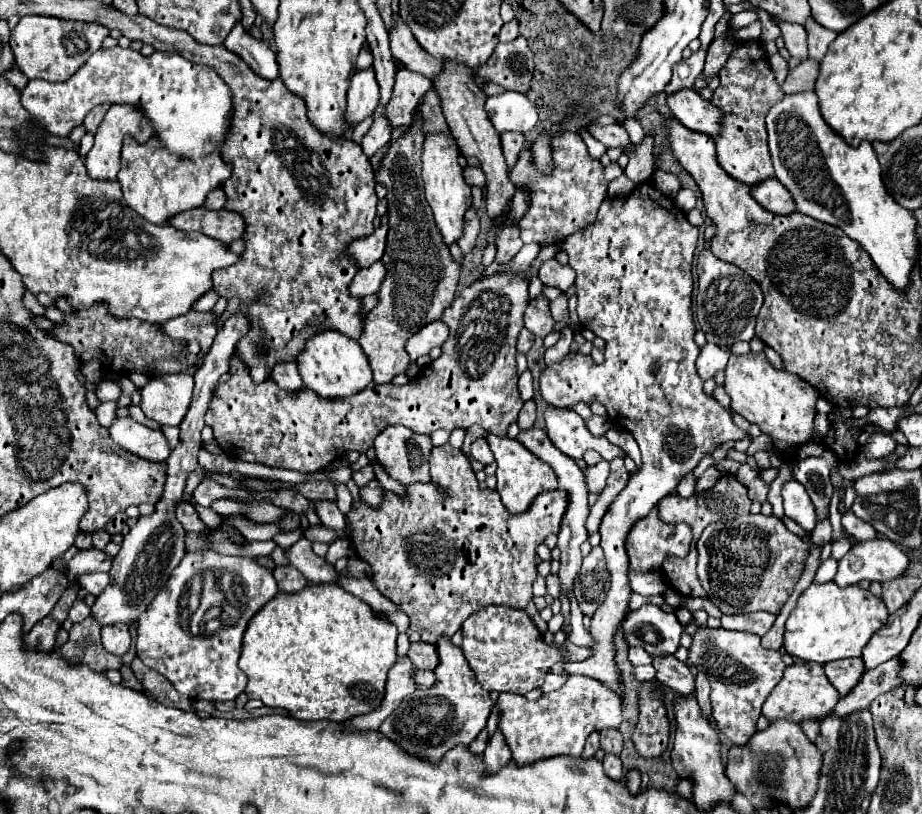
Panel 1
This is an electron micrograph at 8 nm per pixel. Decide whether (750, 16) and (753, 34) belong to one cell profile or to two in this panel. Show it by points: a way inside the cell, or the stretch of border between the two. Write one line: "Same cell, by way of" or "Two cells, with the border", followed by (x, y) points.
Two cells, with the border (729, 29), (739, 30), (749, 26), (750, 24), (756, 21), (759, 21)

